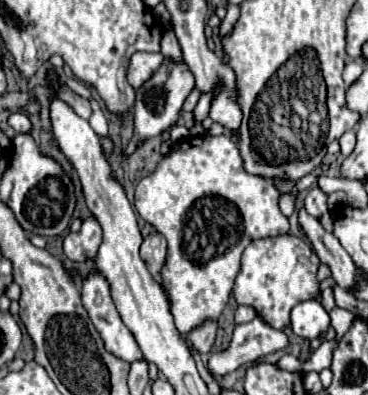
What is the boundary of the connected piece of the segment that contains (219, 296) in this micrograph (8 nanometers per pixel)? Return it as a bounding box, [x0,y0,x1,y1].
[135,133,289,335]

